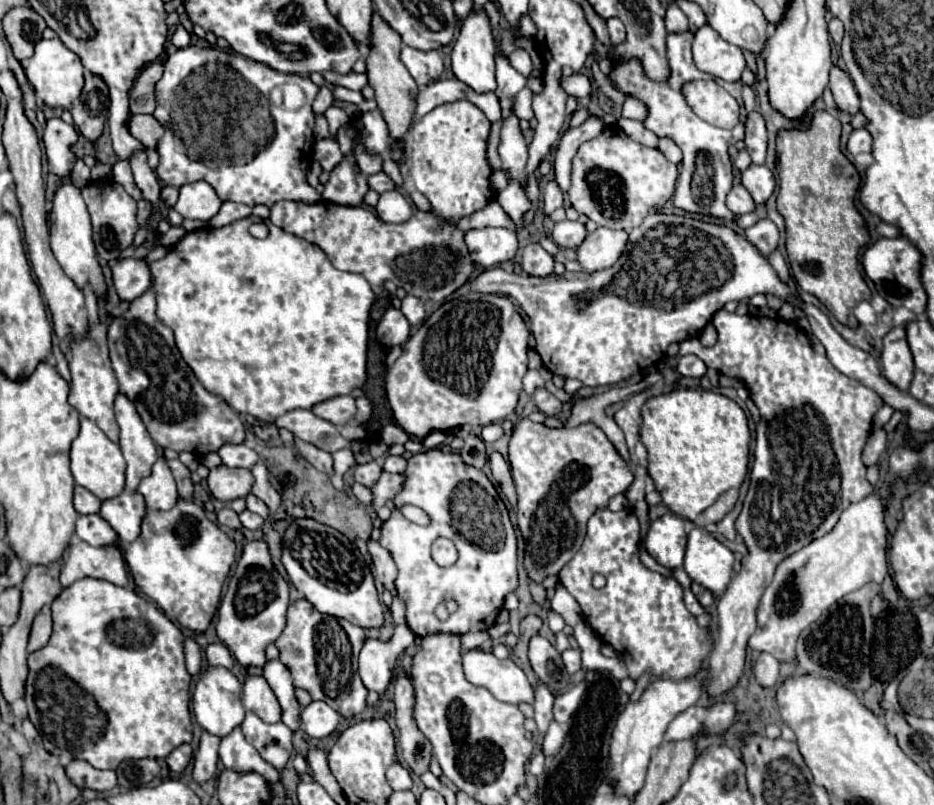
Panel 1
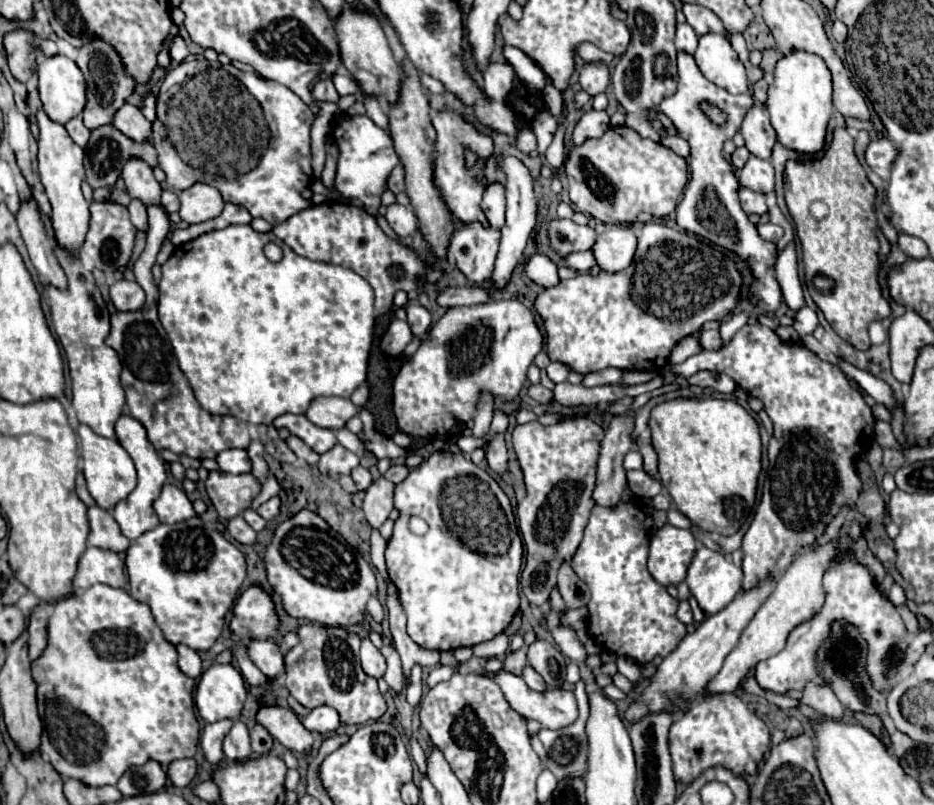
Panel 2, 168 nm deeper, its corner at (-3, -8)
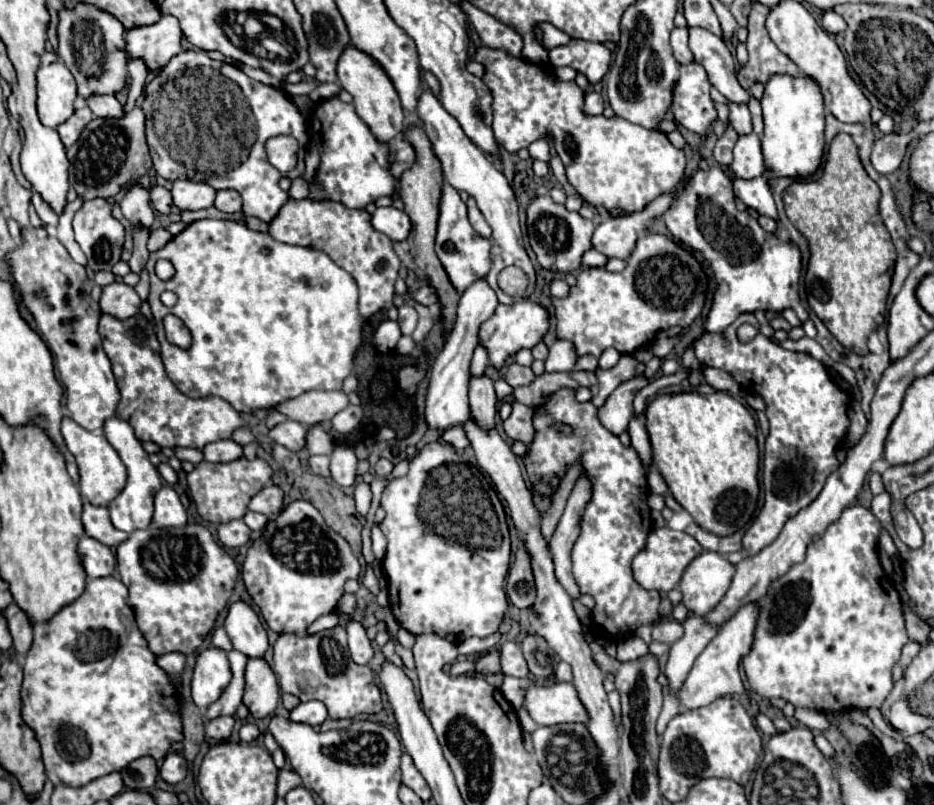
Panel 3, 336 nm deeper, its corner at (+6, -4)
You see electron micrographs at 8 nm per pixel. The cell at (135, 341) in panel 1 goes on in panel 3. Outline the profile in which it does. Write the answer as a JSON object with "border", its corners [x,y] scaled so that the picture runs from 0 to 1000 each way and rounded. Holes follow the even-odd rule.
{"border":[[[146,389],[133,399],[120,391],[109,391],[105,411],[109,419],[109,431],[120,448],[120,461],[128,483],[124,516],[141,525],[148,548],[165,548],[167,553],[182,558],[218,558],[223,550],[246,545],[253,533],[263,528],[259,516],[244,498],[236,493],[208,498],[188,483],[188,478],[178,468],[165,404],[152,389]]]}

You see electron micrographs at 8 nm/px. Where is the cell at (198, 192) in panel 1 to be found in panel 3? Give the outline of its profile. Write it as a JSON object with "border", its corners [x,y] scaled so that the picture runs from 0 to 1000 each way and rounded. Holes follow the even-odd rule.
{"border":[[[186,225],[184,247],[193,262],[214,262],[229,255],[231,237],[221,227],[210,225]]]}

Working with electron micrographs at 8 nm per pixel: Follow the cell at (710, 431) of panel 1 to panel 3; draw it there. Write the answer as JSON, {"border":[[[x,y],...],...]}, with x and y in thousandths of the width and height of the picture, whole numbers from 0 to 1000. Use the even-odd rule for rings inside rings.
{"border":[[[739,486],[700,493],[690,516],[700,580],[743,647],[769,667],[801,652],[814,610],[809,525],[803,511],[779,488],[749,491]]]}

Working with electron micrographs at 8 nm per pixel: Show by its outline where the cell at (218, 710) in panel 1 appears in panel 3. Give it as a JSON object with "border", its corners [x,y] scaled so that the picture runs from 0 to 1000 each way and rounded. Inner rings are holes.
{"border":[[[225,804],[210,819],[206,841],[206,868],[214,881],[225,878],[248,846],[244,816],[238,806]]]}

